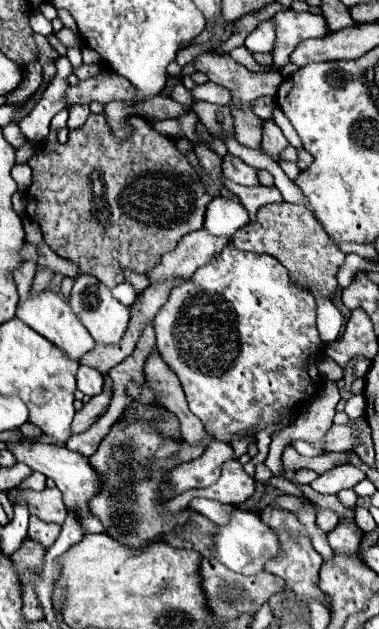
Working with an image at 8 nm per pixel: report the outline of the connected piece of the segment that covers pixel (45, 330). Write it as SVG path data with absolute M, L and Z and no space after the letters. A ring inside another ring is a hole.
M30 290L28 298L18 304L16 316L24 324L28 324L32 330L36 330L44 338L48 338L52 344L56 344L58 348L62 348L72 360L78 360L84 352L88 352L96 344L92 340L92 336L88 336L88 330L84 328L84 324L80 322L80 318L76 318L76 314L72 312L70 304L64 298L58 298L58 294L54 294L50 290L42 290L38 294Z

